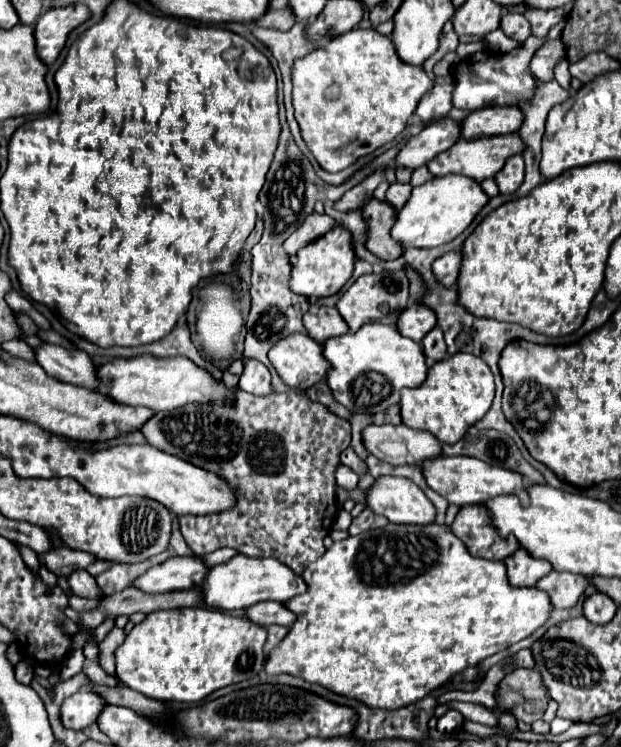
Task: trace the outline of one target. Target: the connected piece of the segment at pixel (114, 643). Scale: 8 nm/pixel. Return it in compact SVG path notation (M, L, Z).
M113 628L107 638L99 644L99 658L101 658L101 668L107 672L107 674L115 674L115 668L113 668L113 652L121 646L121 642L125 640L125 632L123 628Z

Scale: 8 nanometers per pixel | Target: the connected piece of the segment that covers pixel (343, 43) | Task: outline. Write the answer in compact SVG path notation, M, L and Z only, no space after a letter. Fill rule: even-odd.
M353 28L351 32L347 32L347 34L343 34L343 36L337 36L337 38L333 38L329 44L317 48L317 50L313 50L313 52L309 52L307 56L303 56L303 58L299 58L299 60L295 60L295 64L293 64L293 76L291 76L291 78L293 78L295 118L297 118L299 126L301 126L303 140L307 142L309 150L313 152L313 156L317 158L317 162L321 164L321 168L325 168L327 172L339 172L339 170L351 166L357 158L367 156L367 154L371 154L375 148L391 142L397 134L403 132L403 128L407 126L407 120L413 116L419 100L433 88L433 78L427 76L425 68L423 68L423 66L417 68L417 66L413 66L413 64L405 64L405 62L397 56L397 50L395 50L395 44L393 44L391 34L381 34L381 32L377 32L375 28L367 28L367 30L363 30L363 28Z

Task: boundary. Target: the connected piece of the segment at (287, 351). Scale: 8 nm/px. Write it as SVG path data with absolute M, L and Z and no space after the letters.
M291 334L269 350L269 360L281 380L301 390L325 380L329 362L323 358L323 346L305 334Z

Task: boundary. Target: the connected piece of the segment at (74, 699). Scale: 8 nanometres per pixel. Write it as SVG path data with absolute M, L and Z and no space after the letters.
M81 688L77 694L69 696L61 706L61 720L67 728L83 730L97 720L101 708L105 708L105 700L97 696L93 690Z

